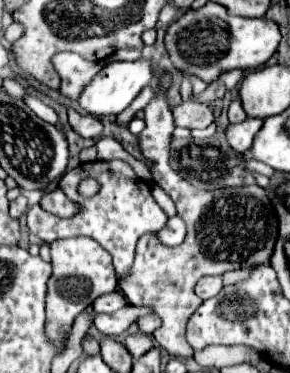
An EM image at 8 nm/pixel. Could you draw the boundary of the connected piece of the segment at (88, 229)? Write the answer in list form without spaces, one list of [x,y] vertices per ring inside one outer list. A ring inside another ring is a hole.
[[[120,159],[80,163],[76,169],[70,169],[60,177],[60,185],[62,185],[62,191],[72,201],[82,203],[82,211],[78,215],[74,215],[72,219],[58,219],[56,215],[46,213],[40,205],[30,207],[28,215],[26,215],[28,229],[46,243],[52,243],[56,239],[86,235],[86,237],[92,237],[94,241],[98,241],[112,255],[114,265],[132,265],[138,239],[148,231],[158,231],[156,225],[166,225],[166,221],[168,221],[166,213],[160,209],[160,205],[152,197],[150,183],[140,179],[132,171],[132,167]],[[84,179],[96,179],[100,185],[98,193],[90,199],[84,199],[78,193],[78,185]]]

